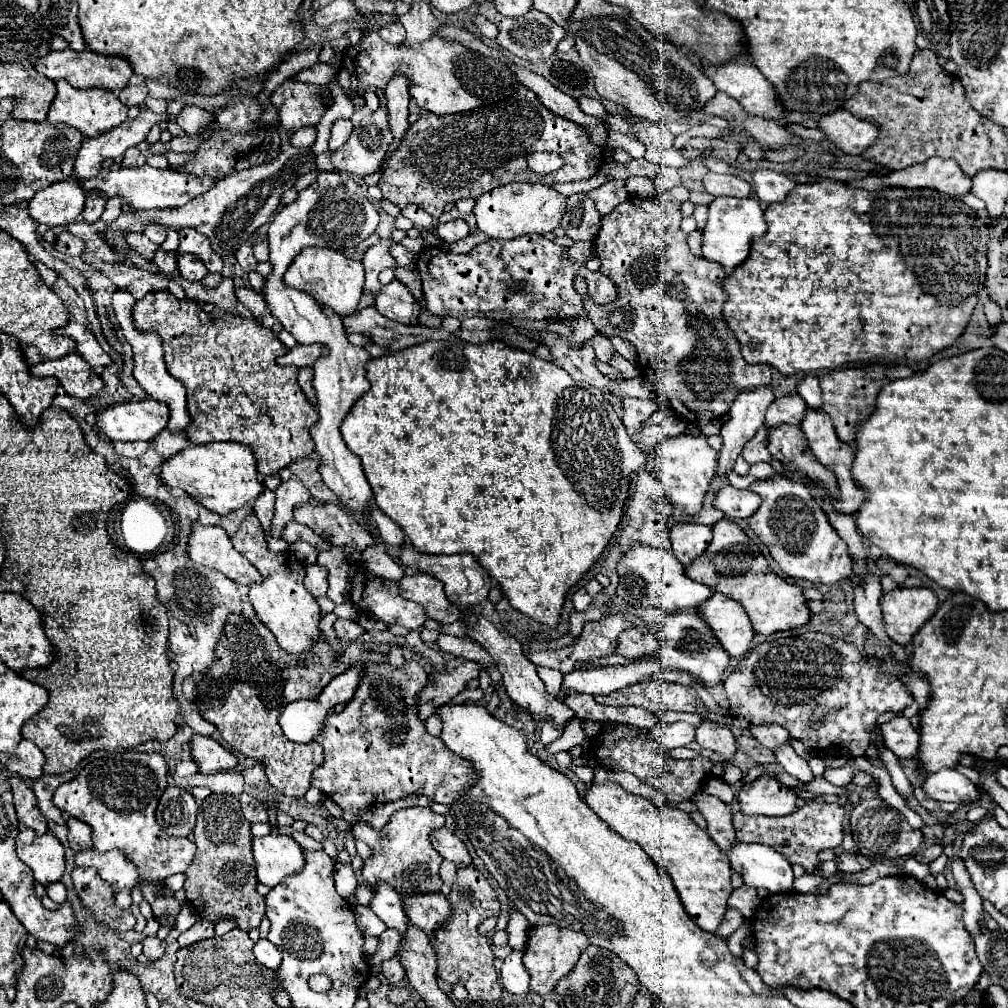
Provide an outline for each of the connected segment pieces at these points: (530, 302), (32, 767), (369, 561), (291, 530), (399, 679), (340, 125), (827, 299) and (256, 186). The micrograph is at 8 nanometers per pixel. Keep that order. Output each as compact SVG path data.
M523 235L521 239L511 241L497 241L491 239L487 243L477 245L467 255L445 253L437 247L425 249L417 259L417 269L423 279L423 293L427 301L427 309L437 317L455 317L460 321L471 317L490 317L495 321L507 321L511 317L519 319L587 319L587 311L583 309L583 299L573 291L573 279L576 274L587 279L588 293L591 299L599 305L607 305L617 299L617 287L611 283L609 277L593 272L586 268L585 263L572 262L567 257L567 247L559 247L553 241L545 239L543 235Z
M21 739L17 745L17 755L9 755L5 769L21 775L23 779L37 779L37 775L43 773L41 771L43 763L45 763L45 755L41 755L41 749L35 743Z
M375 543L369 547L369 551L363 551L361 563L365 569L369 569L373 575L389 581L399 581L405 573L399 563L395 563L383 549L383 543Z
M289 523L289 527L285 527L285 535L283 535L283 539L287 541L287 543L295 543L295 541L307 541L307 543L311 543L317 551L325 551L325 549L329 549L331 545L327 545L323 539L319 539L309 527L305 527L305 525L299 525L299 523Z
M365 661L361 667L363 677L353 699L343 713L325 719L325 731L317 739L325 749L325 763L313 771L311 785L355 815L373 803L387 803L413 793L451 805L477 775L469 761L447 751L441 737L429 735L417 717L415 699L427 685L423 665L405 661L401 667L393 667L387 661Z
M339 119L333 123L331 129L331 141L329 141L329 149L337 151L339 147L343 147L347 143L347 139L351 137L351 121L349 119Z
M821 179L817 183L807 183L807 185L795 185L795 189L785 197L785 201L781 203L771 203L767 209L765 209L765 221L767 221L767 233L759 239L759 241L753 241L753 249L747 257L745 263L741 263L723 283L729 299L723 307L723 315L725 315L725 321L729 325L729 329L735 333L737 341L741 343L741 353L743 349L751 349L751 351L759 351L759 353L743 353L745 361L747 363L769 363L771 367L779 369L783 375L791 375L791 373L809 373L809 371L821 371L821 369L837 369L839 365L845 365L845 363L857 363L857 361L883 361L883 359L911 359L911 361L921 361L921 359L929 359L931 355L935 355L937 351L953 345L965 331L969 319L971 319L971 313L979 301L979 291L983 289L983 283L985 283L985 271L987 271L987 259L985 259L985 251L987 251L987 223L985 219L981 219L977 215L977 211L973 211L971 207L967 207L963 201L959 199L953 199L949 195L941 195L939 191L933 191L933 189L881 189L881 191L865 191L865 189L853 189L849 187L847 183L841 183L841 181L831 181L831 179Z
M289 143L281 145L283 153L271 161L263 163L259 167L251 167L247 171L235 171L223 179L219 179L209 191L199 195L197 199L189 201L187 205L181 207L167 207L167 209L143 209L143 211L131 211L127 215L119 215L111 223L97 221L95 227L99 233L107 231L121 231L121 233L143 233L149 223L157 223L165 229L181 231L187 227L193 227L201 235L205 235L211 241L211 249L225 257L235 257L237 249L271 217L275 215L281 195L293 187L293 181L299 175L311 173L317 169L315 165L315 155L311 149L297 149Z

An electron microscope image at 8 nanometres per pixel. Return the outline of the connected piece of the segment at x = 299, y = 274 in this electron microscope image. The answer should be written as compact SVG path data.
M307 247L303 249L291 263L285 273L285 283L293 285L323 305L329 305L337 315L347 317L355 311L365 283L365 271L361 261L353 261L345 257L341 251L335 249L321 249L321 247Z

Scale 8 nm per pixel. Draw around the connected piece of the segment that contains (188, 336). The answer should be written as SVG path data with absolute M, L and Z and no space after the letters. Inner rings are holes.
M167 291L149 293L137 301L133 323L137 331L159 333L167 371L187 387L187 413L193 423L185 433L191 443L243 443L253 451L261 475L277 475L289 463L313 455L315 443L309 429L319 415L297 387L297 369L275 363L275 357L287 349L271 329L231 313L211 321L195 301L177 299Z

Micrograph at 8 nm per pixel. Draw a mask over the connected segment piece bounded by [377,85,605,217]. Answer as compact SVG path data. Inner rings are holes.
M519 85L505 101L501 101L497 105L479 107L477 111L441 115L441 117L423 113L419 117L419 121L407 129L399 147L383 159L381 181L377 183L377 187L381 189L385 199L389 199L391 203L395 203L401 209L407 205L417 205L423 211L427 211L429 215L441 217L443 207L447 203L455 203L455 201L467 199L467 197L479 199L483 193L487 193L499 185L513 183L513 181L555 185L555 183L589 179L599 171L599 167L603 163L605 163L605 157L603 157L601 147L589 143L589 135L585 135L583 127L577 127L575 123L569 123L567 119L561 119L559 115L551 113L547 107L543 107L543 103L539 101L539 97L533 91ZM533 151L557 151L563 157L565 165L549 175L537 175L527 167L527 155Z

